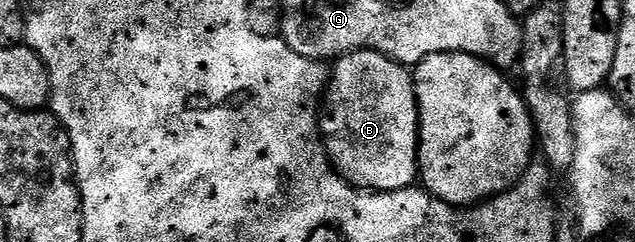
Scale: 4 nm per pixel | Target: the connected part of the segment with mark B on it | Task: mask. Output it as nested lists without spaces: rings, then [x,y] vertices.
[[[360,49],[336,58],[325,86],[325,96],[321,98],[319,124],[329,162],[350,185],[375,193],[390,193],[408,189],[418,180],[417,96],[412,72],[398,61],[370,49]]]

